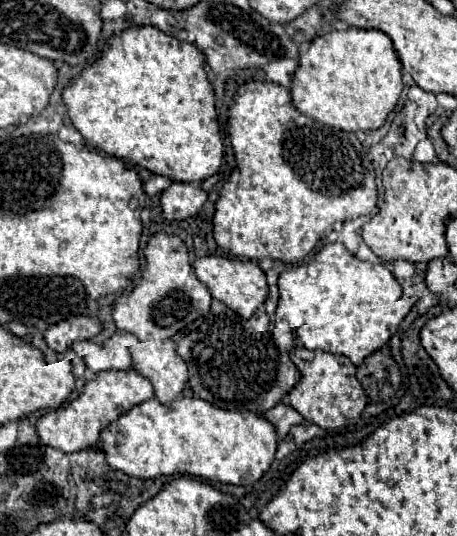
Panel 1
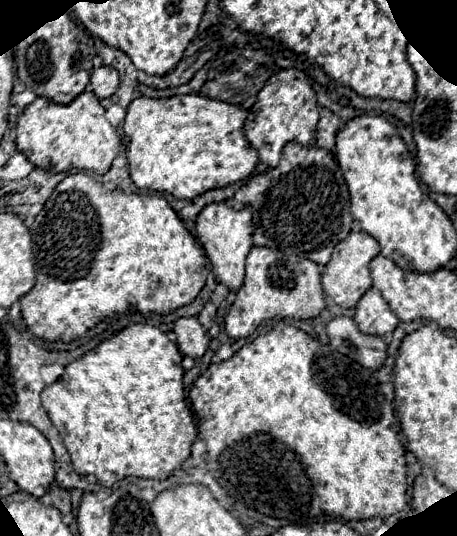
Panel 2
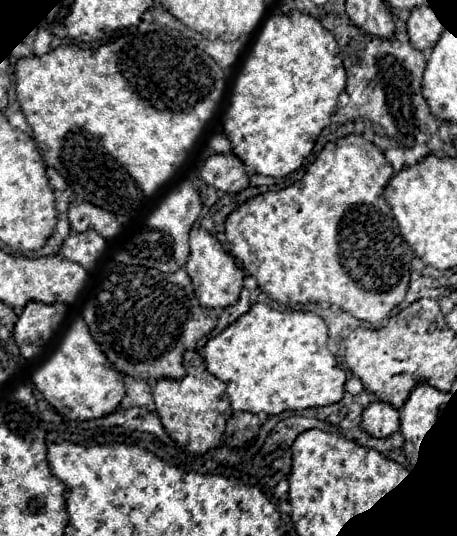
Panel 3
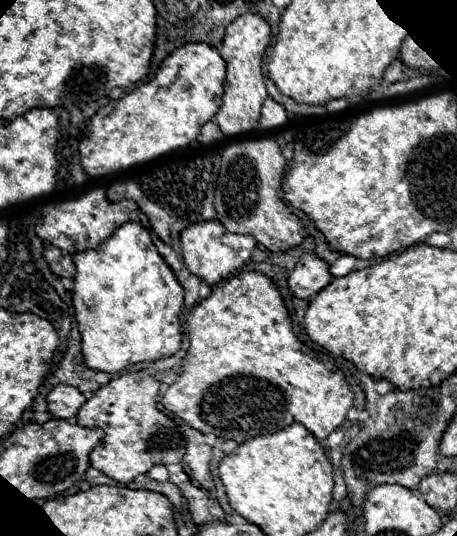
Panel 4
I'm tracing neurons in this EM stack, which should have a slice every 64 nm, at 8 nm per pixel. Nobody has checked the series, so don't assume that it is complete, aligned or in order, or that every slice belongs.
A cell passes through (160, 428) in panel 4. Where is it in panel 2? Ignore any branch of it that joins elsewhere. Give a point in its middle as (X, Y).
(80, 133)

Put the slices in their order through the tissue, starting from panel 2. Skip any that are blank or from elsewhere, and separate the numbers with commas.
2, 1, 3, 4

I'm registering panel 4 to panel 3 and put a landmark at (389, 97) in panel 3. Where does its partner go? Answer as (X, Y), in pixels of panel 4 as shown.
(378, 445)

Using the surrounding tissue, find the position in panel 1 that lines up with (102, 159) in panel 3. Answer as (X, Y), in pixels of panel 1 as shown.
(28, 282)

